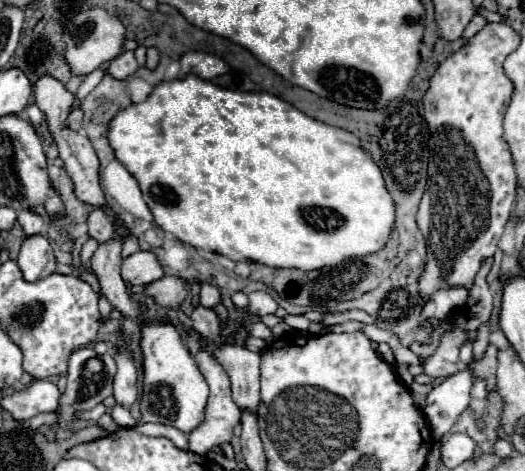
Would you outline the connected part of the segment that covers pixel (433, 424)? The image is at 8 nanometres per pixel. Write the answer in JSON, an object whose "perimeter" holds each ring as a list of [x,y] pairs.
{"perimeter":[[[463,368],[457,374],[445,378],[441,384],[437,384],[429,396],[427,406],[423,408],[425,422],[433,434],[433,438],[439,438],[451,430],[457,416],[467,410],[471,402],[471,388],[475,382],[475,374],[471,368]]]}

